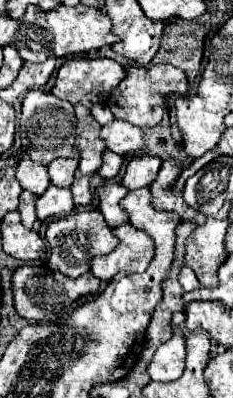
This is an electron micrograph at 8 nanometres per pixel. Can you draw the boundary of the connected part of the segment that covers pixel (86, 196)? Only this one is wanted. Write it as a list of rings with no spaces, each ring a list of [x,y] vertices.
[[[76,172],[74,176],[74,184],[70,186],[72,194],[74,194],[74,202],[78,206],[88,206],[92,202],[92,192],[90,192],[90,178],[92,176],[84,176],[80,172]]]

